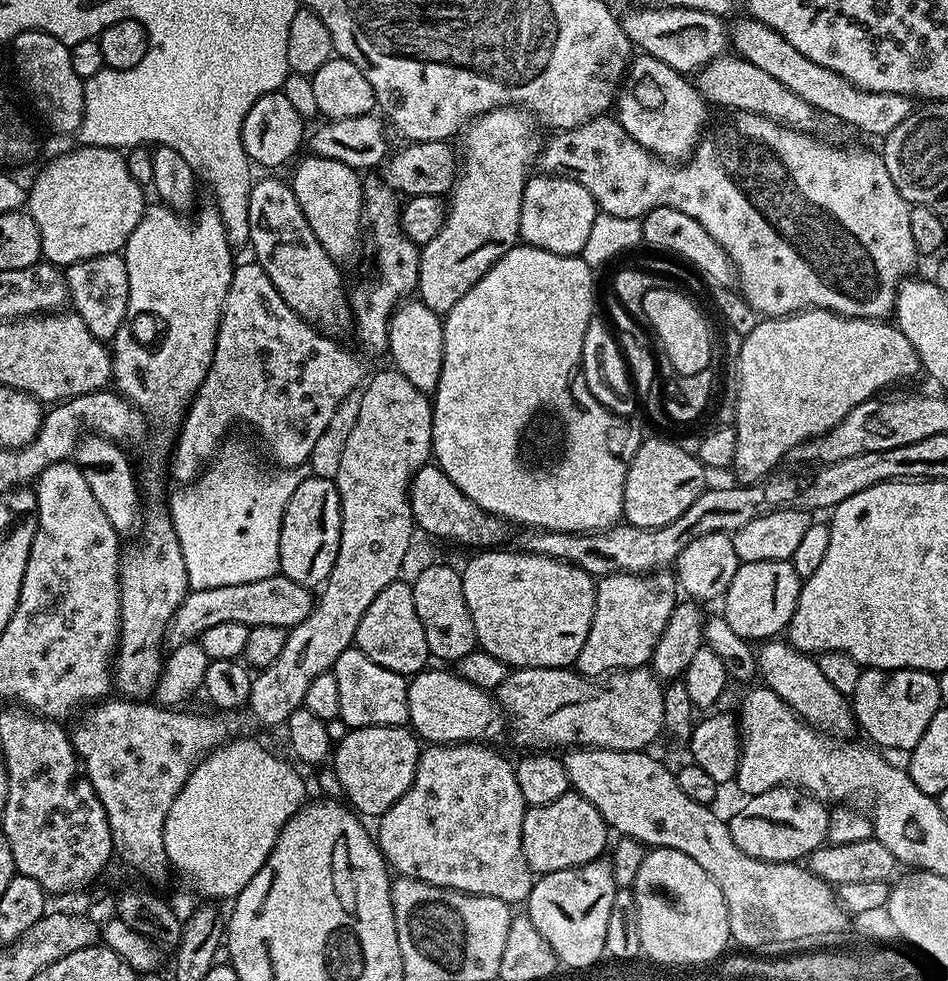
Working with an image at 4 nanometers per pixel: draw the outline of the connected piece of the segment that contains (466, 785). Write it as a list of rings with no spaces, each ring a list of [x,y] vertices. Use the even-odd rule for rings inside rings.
[[[480,742],[425,747],[418,758],[410,790],[379,817],[380,829],[375,829],[374,839],[393,873],[475,896],[498,898],[510,906],[523,905],[534,883],[534,873],[522,850],[526,805],[522,790],[518,790],[513,761],[499,756],[492,748],[495,747]]]

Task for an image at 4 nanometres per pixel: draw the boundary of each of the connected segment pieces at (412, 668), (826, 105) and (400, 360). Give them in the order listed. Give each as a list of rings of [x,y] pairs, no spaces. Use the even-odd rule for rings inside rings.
[[[403,579],[396,580],[370,606],[366,606],[366,614],[358,622],[355,647],[361,648],[378,666],[386,666],[386,670],[394,670],[400,676],[411,678],[417,672],[429,667],[430,657],[426,646],[426,634],[422,631],[422,622],[418,622],[418,610],[414,610],[414,594],[411,583]]]
[[[751,18],[743,19],[730,28],[730,44],[735,55],[758,66],[758,70],[770,74],[770,78],[782,82],[786,90],[798,94],[802,102],[810,102],[810,106],[825,117],[833,116],[868,136],[883,138],[890,134],[890,130],[894,130],[894,126],[898,126],[898,122],[903,122],[914,111],[913,101],[909,97],[855,88],[840,74],[826,70],[826,66],[818,66],[818,62],[810,62],[806,54],[798,54],[798,50],[794,50],[794,46],[790,46],[790,42],[786,42],[786,38],[782,38],[782,34],[778,34],[770,26]]]
[[[409,298],[393,312],[388,320],[387,351],[392,352],[395,371],[400,372],[418,390],[425,394],[435,393],[438,378],[442,374],[442,342],[444,341],[444,322],[441,313],[430,310],[418,298]]]

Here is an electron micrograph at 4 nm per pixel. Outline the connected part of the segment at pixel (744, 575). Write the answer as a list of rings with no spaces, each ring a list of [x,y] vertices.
[[[791,560],[741,562],[722,597],[723,618],[730,630],[734,630],[734,634],[746,641],[763,642],[779,637],[792,621],[792,615],[798,606],[801,583]]]

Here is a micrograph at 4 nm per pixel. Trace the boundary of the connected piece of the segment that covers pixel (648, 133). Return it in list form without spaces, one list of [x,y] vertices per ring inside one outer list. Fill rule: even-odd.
[[[643,54],[629,64],[614,105],[615,119],[620,121],[626,134],[647,152],[669,162],[683,162],[692,155],[705,131],[708,111],[709,105],[685,73],[676,72],[666,66],[666,62]]]

